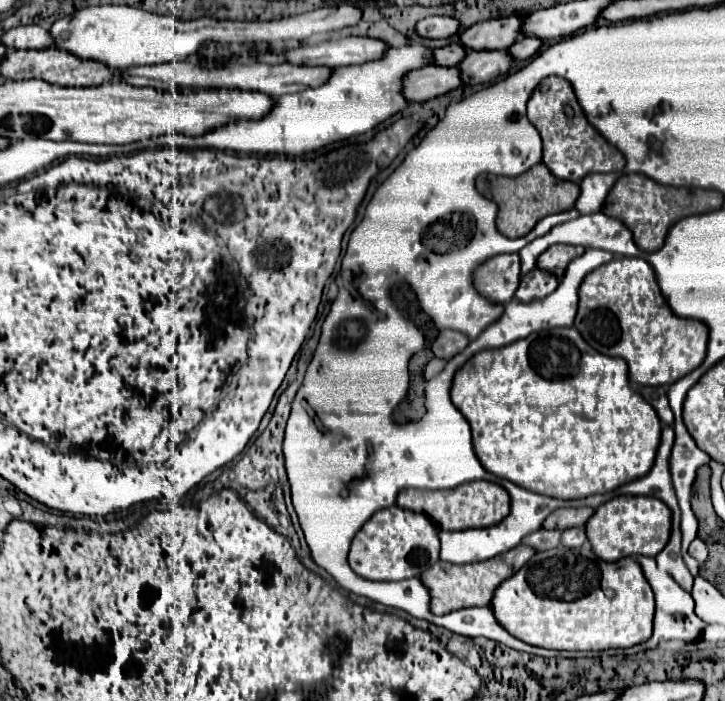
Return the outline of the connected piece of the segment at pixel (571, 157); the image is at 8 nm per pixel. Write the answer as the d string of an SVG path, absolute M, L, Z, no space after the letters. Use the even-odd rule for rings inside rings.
M546 77L534 89L528 101L528 119L530 123L536 125L544 141L542 161L560 179L580 183L590 173L620 173L626 165L624 155L588 123L582 107L576 101L572 85L562 77ZM568 177L582 177L582 179L568 179Z

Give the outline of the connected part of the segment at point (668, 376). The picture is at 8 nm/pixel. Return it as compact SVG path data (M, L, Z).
M620 257L594 269L580 285L580 305L574 327L598 353L622 357L630 369L630 381L640 385L670 385L694 371L706 355L708 327L696 319L678 317L660 293L656 275L650 263L640 257Z

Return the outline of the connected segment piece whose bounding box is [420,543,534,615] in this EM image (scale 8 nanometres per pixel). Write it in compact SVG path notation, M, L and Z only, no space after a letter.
M520 543L518 547L490 559L490 561L480 561L478 565L454 565L454 563L446 563L446 561L438 561L438 565L432 565L430 569L426 569L420 575L420 581L428 587L430 591L430 609L434 615L446 615L450 611L456 609L464 609L464 607L476 607L476 605L490 605L494 591L498 589L498 585L502 581L506 581L508 577L512 577L518 569L522 569L528 559L534 555L534 549Z

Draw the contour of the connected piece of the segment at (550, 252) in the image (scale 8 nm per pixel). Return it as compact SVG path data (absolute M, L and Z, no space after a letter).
M552 245L538 257L538 267L544 271L554 273L558 279L564 275L568 263L576 257L582 255L584 247L572 247L572 245Z

